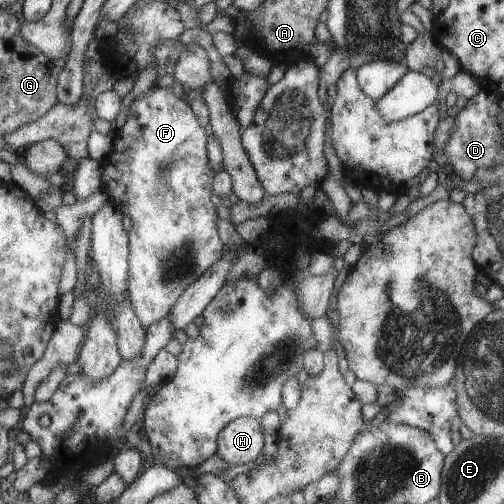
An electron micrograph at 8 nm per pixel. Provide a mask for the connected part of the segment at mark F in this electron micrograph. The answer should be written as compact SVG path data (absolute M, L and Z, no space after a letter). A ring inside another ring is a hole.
M153 86L149 89L149 92L139 96L132 102L132 105L128 110L128 119L126 123L117 133L114 135L113 150L105 160L103 164L103 180L101 180L102 191L107 192L113 201L118 201L122 207L125 215L128 215L132 220L132 231L130 234L130 248L131 256L129 256L129 262L131 262L131 278L129 278L129 292L131 292L131 302L137 318L141 320L141 326L145 332L149 332L149 328L153 324L159 324L161 320L165 320L171 313L171 310L175 307L175 304L181 299L183 292L187 291L187 288L191 287L202 278L217 262L223 260L225 256L226 245L223 244L222 237L219 234L218 228L218 216L217 208L213 204L214 181L219 170L211 166L209 162L209 150L208 150L209 136L205 132L201 122L198 120L197 114L194 109L188 104L185 98L179 98L171 88L160 88Z

